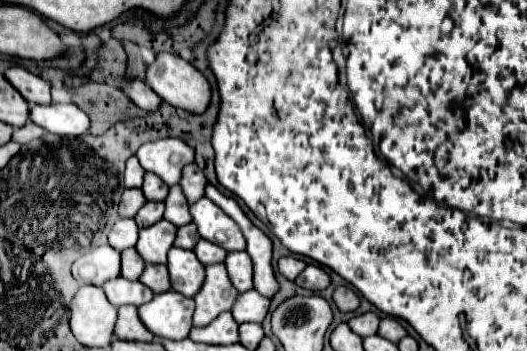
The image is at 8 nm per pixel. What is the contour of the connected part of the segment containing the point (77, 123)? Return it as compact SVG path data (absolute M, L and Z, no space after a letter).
M31 104L29 118L37 126L59 136L79 136L89 128L87 114L75 104Z

